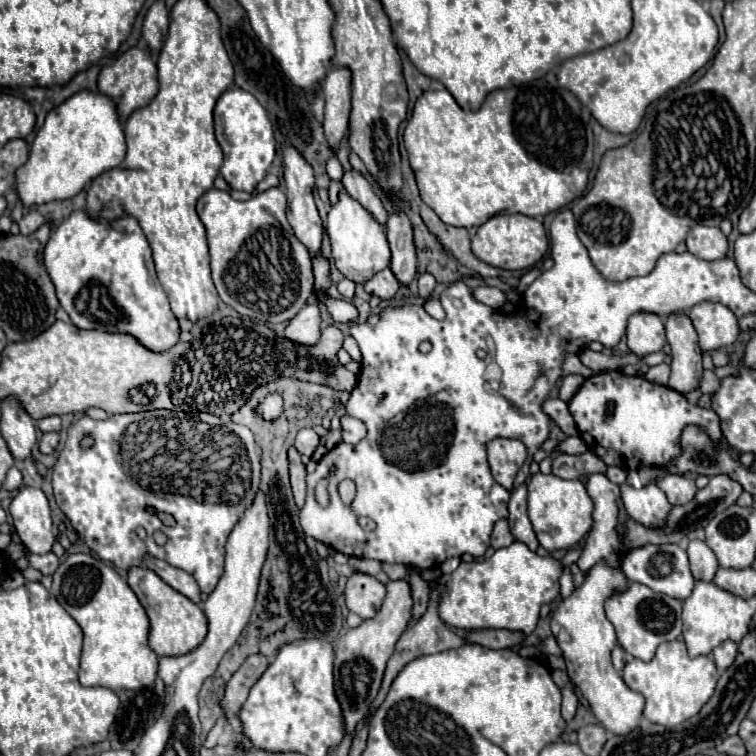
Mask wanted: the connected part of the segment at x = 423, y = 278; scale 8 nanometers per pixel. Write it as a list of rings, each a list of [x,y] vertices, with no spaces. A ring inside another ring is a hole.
[[[420,274],[418,276],[418,290],[420,290],[422,298],[428,298],[430,292],[434,290],[434,286],[436,286],[436,280],[432,274]]]

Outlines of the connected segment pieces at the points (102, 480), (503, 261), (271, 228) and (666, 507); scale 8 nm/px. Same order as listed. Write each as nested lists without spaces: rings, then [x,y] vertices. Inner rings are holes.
[[[174,410],[116,414],[108,420],[92,420],[90,416],[82,416],[68,428],[64,450],[60,452],[52,468],[52,480],[54,498],[60,510],[68,516],[74,530],[100,560],[110,562],[118,572],[124,572],[132,566],[142,566],[142,558],[148,554],[192,574],[200,590],[204,594],[210,594],[224,570],[226,538],[256,496],[260,484],[260,458],[256,452],[256,440],[246,426],[234,424],[232,420],[222,420],[214,414],[210,416],[210,424],[200,422],[198,414],[190,416],[186,412]],[[84,436],[92,436],[94,444],[90,448],[82,448],[80,442]],[[214,478],[220,480],[218,484],[222,484],[222,488],[212,484]],[[146,506],[154,506],[156,510],[174,516],[176,524],[164,526],[156,514],[148,514],[144,510]],[[138,526],[144,526],[148,534],[146,540],[138,538]],[[154,530],[162,530],[166,534],[168,542],[164,546],[158,546],[154,542]]]
[[[498,214],[478,228],[472,236],[472,252],[486,264],[504,270],[522,270],[534,266],[548,252],[548,236],[538,218],[524,214]]]
[[[212,188],[198,200],[198,216],[206,226],[212,278],[216,290],[228,306],[232,306],[240,316],[248,316],[262,322],[288,322],[306,304],[312,286],[312,262],[306,246],[298,242],[292,226],[286,220],[286,194],[280,188],[270,188],[266,192],[254,194],[250,200],[234,200],[226,190]]]
[[[622,484],[620,498],[628,516],[644,526],[662,526],[672,508],[666,494],[662,494],[662,490],[656,488],[656,484],[648,484],[644,488]]]

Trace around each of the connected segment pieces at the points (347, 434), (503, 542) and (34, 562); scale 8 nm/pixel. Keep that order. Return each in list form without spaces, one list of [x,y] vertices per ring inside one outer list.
[[[342,416],[340,418],[340,426],[342,426],[342,440],[356,444],[366,436],[366,424],[358,418],[352,416]]]
[[[498,520],[496,526],[494,526],[494,532],[492,532],[492,548],[498,550],[498,548],[504,548],[504,546],[510,546],[512,542],[514,542],[514,538],[510,534],[508,520]]]
[[[52,552],[42,554],[42,556],[30,554],[30,556],[26,556],[26,558],[28,558],[30,566],[36,568],[36,570],[40,570],[44,576],[46,576],[46,574],[54,574],[54,572],[58,570],[58,566],[60,566],[60,560],[58,560],[56,554],[52,554]]]

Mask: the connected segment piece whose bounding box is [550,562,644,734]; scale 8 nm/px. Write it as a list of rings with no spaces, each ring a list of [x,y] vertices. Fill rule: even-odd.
[[[598,562],[586,574],[584,584],[576,588],[572,596],[558,604],[558,608],[552,612],[550,622],[552,634],[564,652],[568,676],[574,680],[576,686],[580,686],[598,722],[612,734],[630,734],[630,730],[638,728],[644,712],[642,694],[630,690],[610,662],[610,652],[616,646],[616,632],[610,620],[604,616],[604,602],[614,592],[626,590],[626,586],[628,580],[622,570],[610,568],[606,562]]]

